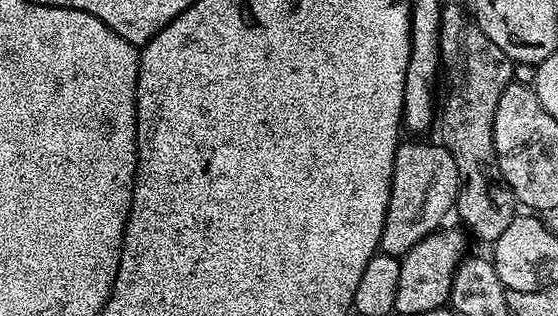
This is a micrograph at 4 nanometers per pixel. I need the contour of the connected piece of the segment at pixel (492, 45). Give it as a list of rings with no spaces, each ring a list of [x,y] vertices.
[[[468,26],[463,31],[462,64],[463,81],[448,94],[447,105],[444,108],[442,105],[441,108],[441,124],[443,120],[441,144],[453,156],[459,171],[459,193],[456,196],[453,212],[455,216],[459,215],[458,223],[472,237],[475,235],[479,240],[494,242],[497,238],[501,238],[505,226],[509,226],[509,222],[513,222],[517,214],[517,201],[501,174],[501,166],[497,162],[497,150],[493,142],[493,116],[497,114],[497,102],[501,102],[501,94],[505,94],[505,90],[516,79],[517,65],[509,58],[509,54],[505,54],[505,50],[501,50],[501,46],[497,46],[497,42],[488,38],[478,26]]]

